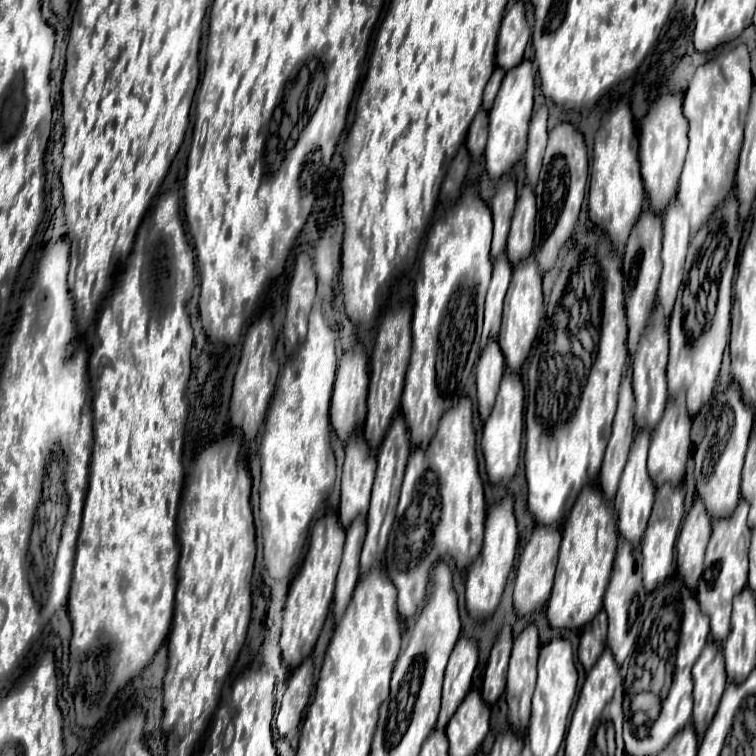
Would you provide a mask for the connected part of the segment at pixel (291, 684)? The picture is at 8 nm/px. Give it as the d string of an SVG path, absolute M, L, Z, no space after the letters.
M305 658L289 676L287 690L281 700L281 710L277 714L277 730L279 734L287 734L295 730L301 722L303 710L309 702L313 686L313 660Z

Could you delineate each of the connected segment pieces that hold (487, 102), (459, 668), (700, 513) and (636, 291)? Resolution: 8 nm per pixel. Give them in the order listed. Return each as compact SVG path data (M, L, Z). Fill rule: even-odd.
M497 66L497 68L493 70L493 74L491 74L491 78L489 78L487 86L485 86L485 92L483 92L483 108L485 108L485 110L489 110L489 108L491 108L491 104L493 104L495 96L497 96L497 90L499 90L499 86L501 86L503 76L505 76L505 72Z
M461 636L447 662L437 728L445 730L449 718L457 710L457 704L461 704L465 694L471 690L471 684L473 684L471 678L473 678L475 666L477 666L477 642L473 638Z
M695 496L691 510L687 512L675 550L677 550L677 570L689 588L697 588L697 580L703 574L705 546L711 534L711 518L705 512L705 504Z
M649 206L643 208L637 224L633 226L625 254L623 254L623 276L629 288L625 290L625 312L627 312L627 348L633 354L633 348L637 348L637 340L641 332L645 330L645 320L649 320L649 312L655 306L655 296L657 296L657 284L659 284L659 274L661 274L661 236L663 236L663 220L657 212L653 212Z

